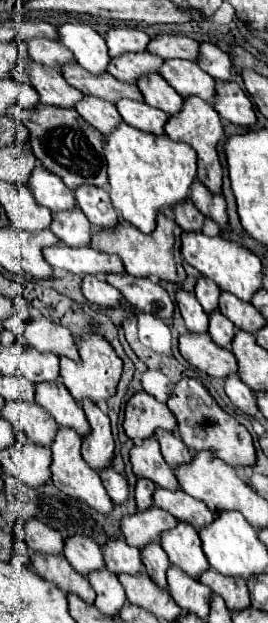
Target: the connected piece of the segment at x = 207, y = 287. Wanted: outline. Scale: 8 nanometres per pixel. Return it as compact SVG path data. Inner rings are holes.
M200 277L194 285L194 293L200 301L200 305L204 307L206 313L212 311L212 307L218 307L218 297L220 297L220 287L208 279L208 277Z

